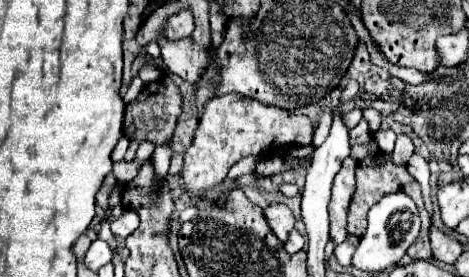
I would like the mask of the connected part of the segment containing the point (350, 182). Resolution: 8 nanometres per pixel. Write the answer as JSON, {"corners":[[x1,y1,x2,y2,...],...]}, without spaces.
{"corners":[[346,158,342,162,340,172,334,178,334,184,332,184,332,198,330,198,330,208,328,210,330,210,330,236,336,244,342,244,348,236,348,232,346,232,346,214,348,214,350,198,352,198,354,188,356,188,354,168,356,168,354,158]]}

